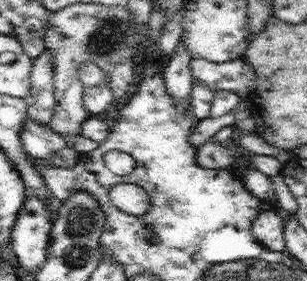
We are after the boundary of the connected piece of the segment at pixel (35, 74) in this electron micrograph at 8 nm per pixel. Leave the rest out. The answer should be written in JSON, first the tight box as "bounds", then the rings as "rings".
{"bounds":[27,49,55,125],"rings":[[[44,49],[43,53],[34,60],[30,73],[31,89],[27,93],[28,117],[48,125],[53,117],[55,103],[55,85],[53,85],[53,53],[51,49]]]}

